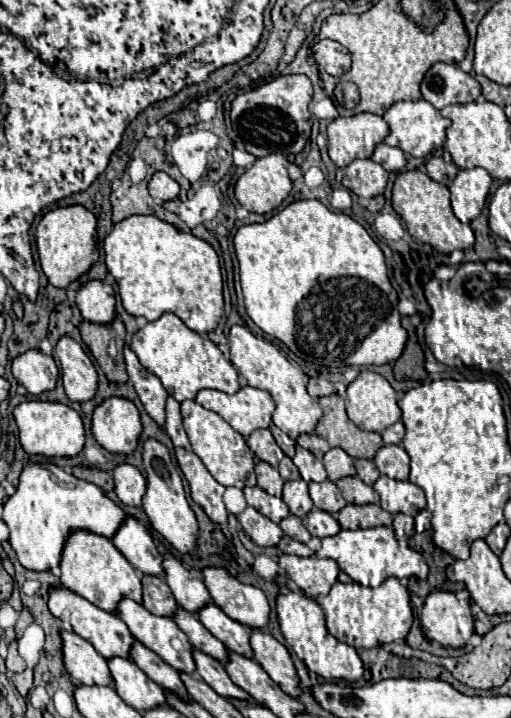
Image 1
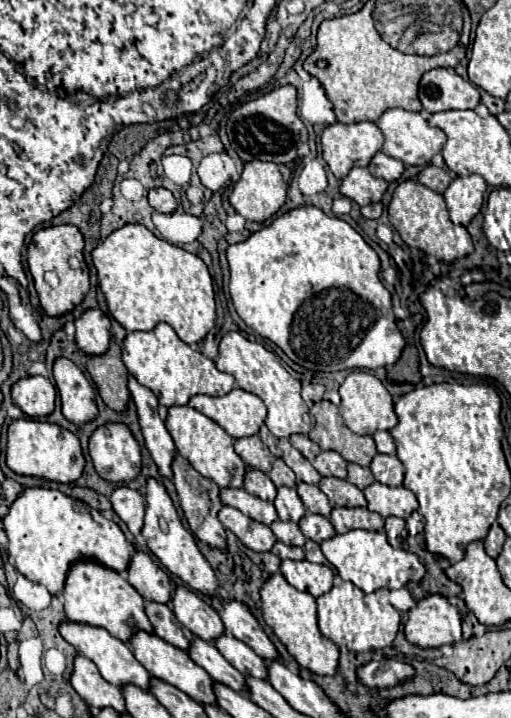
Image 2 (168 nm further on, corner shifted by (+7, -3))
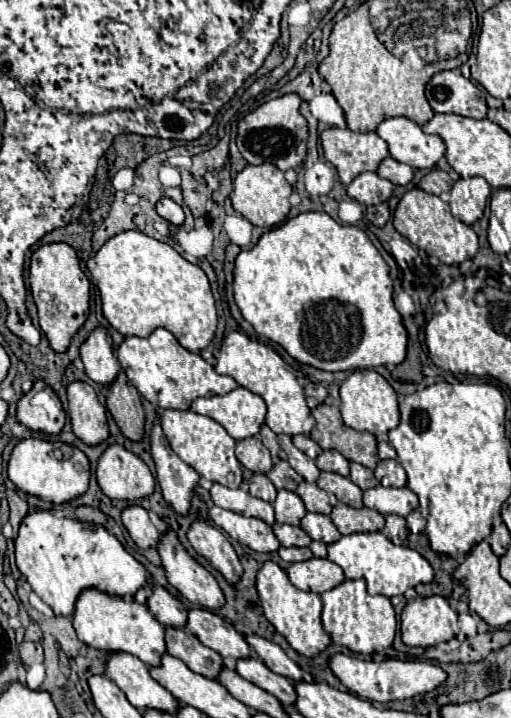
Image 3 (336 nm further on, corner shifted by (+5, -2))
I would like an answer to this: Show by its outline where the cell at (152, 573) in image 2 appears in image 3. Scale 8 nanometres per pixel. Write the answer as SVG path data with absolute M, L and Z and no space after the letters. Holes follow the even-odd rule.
M163 587L153 589L153 593L151 593L149 601L147 601L147 607L155 615L155 619L159 623L163 623L165 627L183 629L187 625L187 609L185 609L185 605Z

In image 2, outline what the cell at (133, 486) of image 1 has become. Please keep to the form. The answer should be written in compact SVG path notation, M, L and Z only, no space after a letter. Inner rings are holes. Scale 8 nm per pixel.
M119 486L111 494L111 504L113 504L113 510L117 512L117 516L137 536L141 532L141 528L143 528L143 510L145 510L143 496L133 488Z

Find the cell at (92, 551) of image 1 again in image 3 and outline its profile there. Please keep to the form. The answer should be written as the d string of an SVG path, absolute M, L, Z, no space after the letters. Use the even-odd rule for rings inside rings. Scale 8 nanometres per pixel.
M87 589L79 597L73 615L73 627L77 637L91 649L103 651L107 655L113 653L131 653L139 657L145 665L155 667L161 665L161 655L167 651L165 647L165 627L151 615L151 611L139 605L135 599L119 599L115 595L103 595L101 591Z

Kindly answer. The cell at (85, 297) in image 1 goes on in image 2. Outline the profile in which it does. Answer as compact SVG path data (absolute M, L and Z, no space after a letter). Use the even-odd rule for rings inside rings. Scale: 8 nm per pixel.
M99 308L83 310L83 314L75 320L75 328L75 340L83 354L101 354L105 348L109 348L111 324L109 316Z

